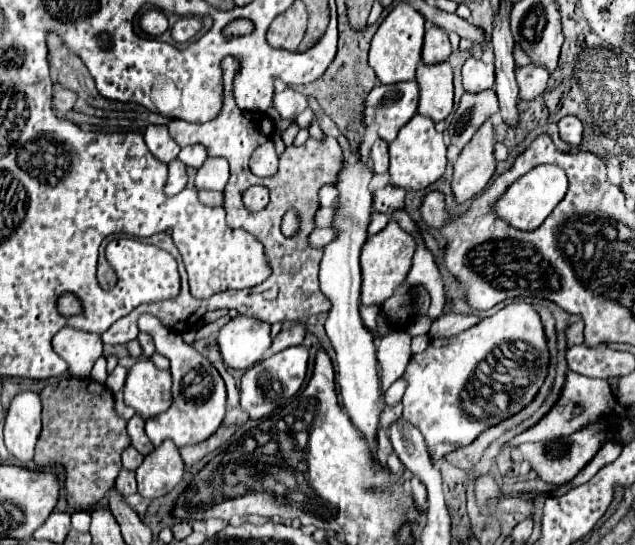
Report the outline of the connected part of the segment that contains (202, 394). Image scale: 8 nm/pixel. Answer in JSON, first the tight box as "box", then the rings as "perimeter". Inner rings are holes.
{"box":[139,314,227,448],"perimeter":[[[143,314],[139,318],[139,330],[149,332],[155,340],[157,352],[161,352],[171,360],[171,376],[173,376],[173,402],[169,410],[145,422],[145,432],[149,440],[155,446],[159,446],[163,440],[173,440],[177,448],[207,440],[211,434],[217,432],[217,426],[221,426],[225,416],[227,394],[221,374],[211,366],[211,362],[205,356],[201,356],[197,350],[185,344],[179,334],[173,334],[173,330],[165,328],[155,316]]]}

